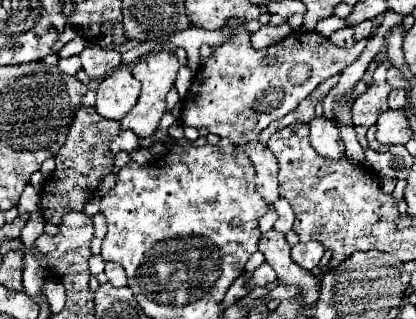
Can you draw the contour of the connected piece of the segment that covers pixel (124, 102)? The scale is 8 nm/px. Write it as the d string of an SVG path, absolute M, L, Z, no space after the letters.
M127 67L113 69L97 87L95 109L105 119L121 119L139 99L141 83Z

